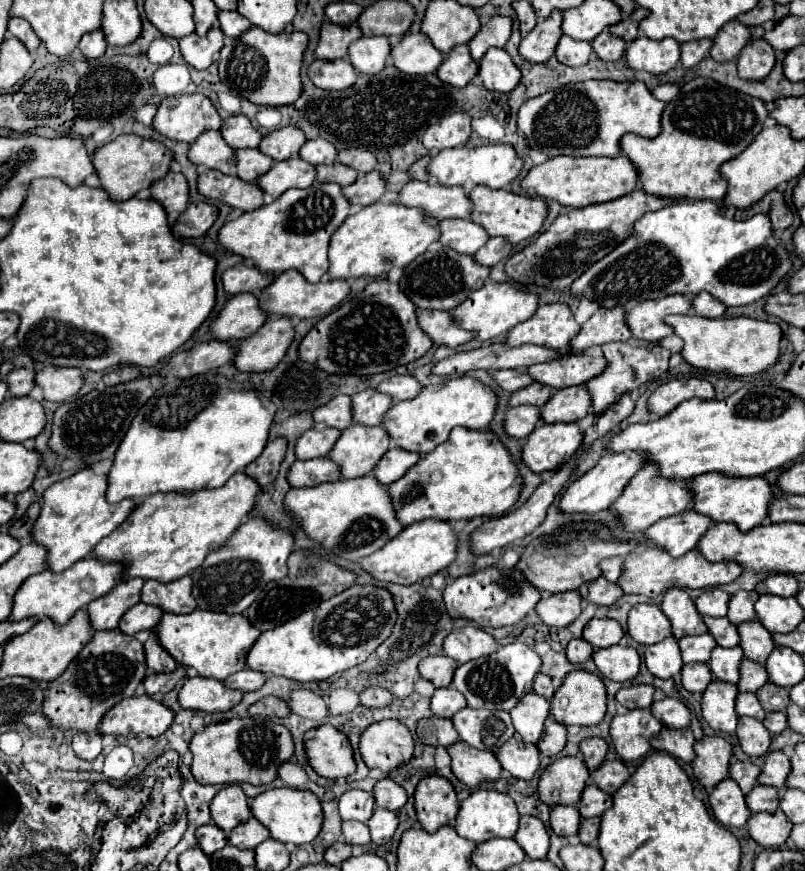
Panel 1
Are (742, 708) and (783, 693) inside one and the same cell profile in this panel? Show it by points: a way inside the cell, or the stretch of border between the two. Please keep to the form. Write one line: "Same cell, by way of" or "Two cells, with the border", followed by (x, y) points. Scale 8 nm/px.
Two cells, with the border (756, 693), (757, 698), (759, 699), (759, 702), (761, 703), (761, 706), (765, 709), (766, 713)

